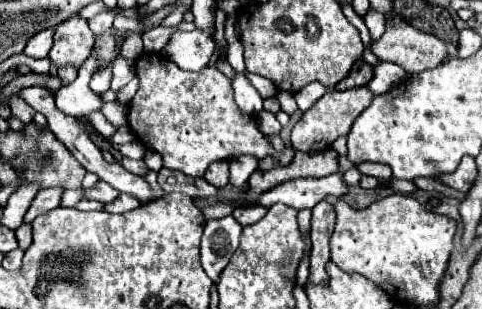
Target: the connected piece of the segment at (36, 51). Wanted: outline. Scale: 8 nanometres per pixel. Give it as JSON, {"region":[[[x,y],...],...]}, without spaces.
{"region":[[[45,29],[41,33],[37,33],[35,37],[31,37],[31,41],[27,43],[25,47],[25,53],[33,59],[43,59],[49,55],[51,47],[53,47],[53,35],[55,35],[55,29]]]}

